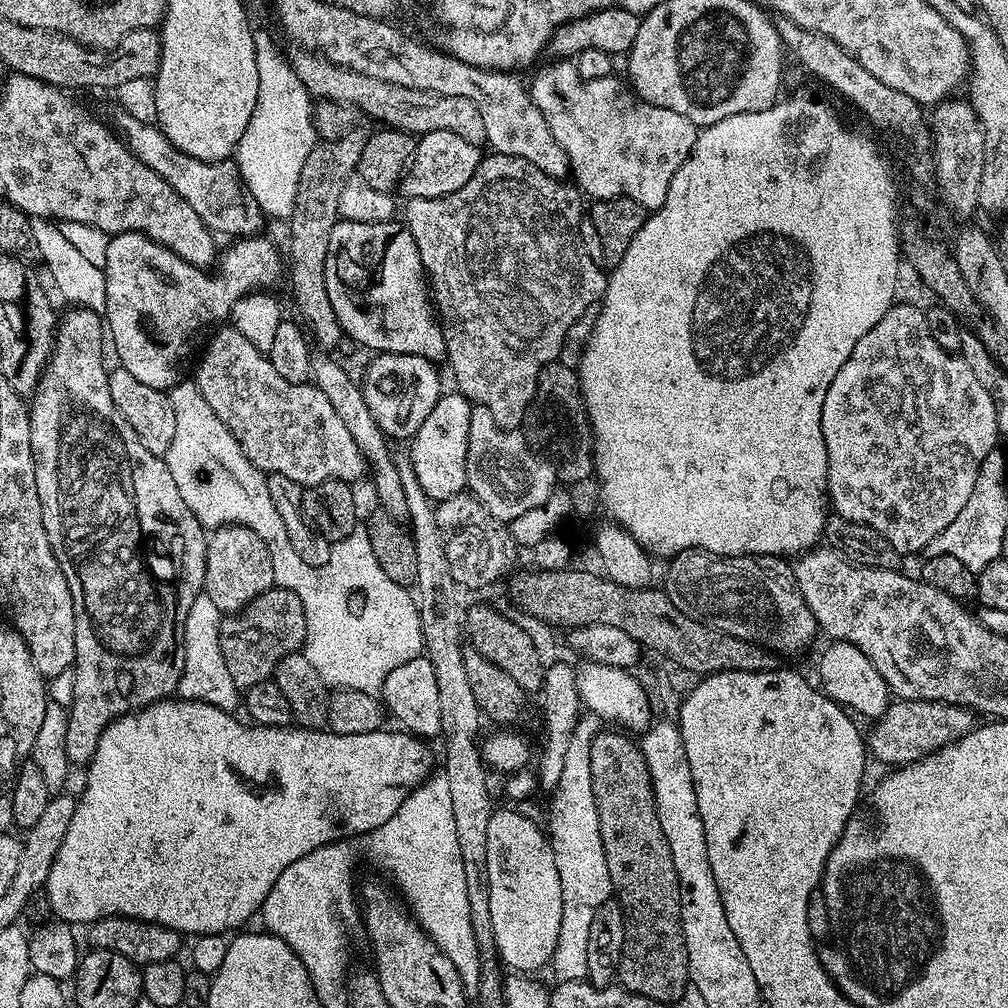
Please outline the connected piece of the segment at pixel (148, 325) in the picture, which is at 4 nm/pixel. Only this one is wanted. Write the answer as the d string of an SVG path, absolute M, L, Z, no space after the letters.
M118 232L109 239L108 249L106 250L106 262L103 266L104 277L106 278L106 302L104 303L103 310L103 315L106 317L106 332L110 337L111 347L112 344L116 347L116 356L120 359L117 360L119 367L126 369L130 374L134 374L134 378L138 378L138 382L143 382L145 386L154 386L161 390L172 389L174 385L185 379L186 372L184 372L184 367L187 366L188 359L191 358L192 351L196 348L196 343L198 343L200 339L203 341L217 326L223 325L225 321L231 317L232 307L234 307L241 298L255 293L257 290L272 290L272 287L279 282L280 275L282 275L283 272L285 275L286 260L282 255L281 249L279 252L279 250L276 249L275 242L267 240L263 234L240 238L229 244L232 245L230 245L225 252L223 249L222 255L218 260L218 267L215 271L212 271L191 264L182 259L178 254L171 252L166 246L154 242L149 236L143 236L141 232Z

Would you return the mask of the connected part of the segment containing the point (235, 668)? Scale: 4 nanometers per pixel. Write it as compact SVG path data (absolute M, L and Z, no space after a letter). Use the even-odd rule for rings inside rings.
M268 588L239 612L225 615L218 624L218 652L228 671L228 679L237 689L246 690L276 675L278 662L291 652L303 649L306 638L306 614L298 594L285 588Z

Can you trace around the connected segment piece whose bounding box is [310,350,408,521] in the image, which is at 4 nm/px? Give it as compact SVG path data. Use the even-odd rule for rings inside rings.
M324 350L313 351L310 358L312 367L311 383L330 398L330 404L334 406L338 416L346 425L346 430L358 442L362 454L367 458L370 465L370 480L376 487L376 496L380 499L379 507L385 512L389 512L396 520L403 521L408 516L408 506L406 504L406 490L402 488L402 478L398 474L398 466L394 459L394 452L388 449L389 439L384 431L380 429L374 414L370 414L370 406L366 406L363 387L359 383L352 381L352 376L340 365L341 361L335 355Z

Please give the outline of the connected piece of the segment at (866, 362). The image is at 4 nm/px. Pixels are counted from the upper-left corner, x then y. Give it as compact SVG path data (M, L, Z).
M893 303L882 322L862 334L858 346L854 346L854 354L846 358L846 366L842 366L842 370L838 370L837 376L834 377L834 382L830 382L830 390L826 390L826 402L822 402L822 438L826 442L828 459L828 498L835 515L850 522L873 527L878 535L886 538L890 547L901 554L920 554L927 544L934 542L934 538L942 534L942 530L946 530L946 526L950 526L950 522L954 522L954 518L958 518L962 506L966 506L967 500L970 499L974 482L978 482L978 470L986 454L990 454L997 447L996 404L992 400L992 393L986 390L986 386L982 386L982 382L978 382L974 370L966 366L964 359L958 354L942 350L942 346L934 342L925 309L900 303Z

